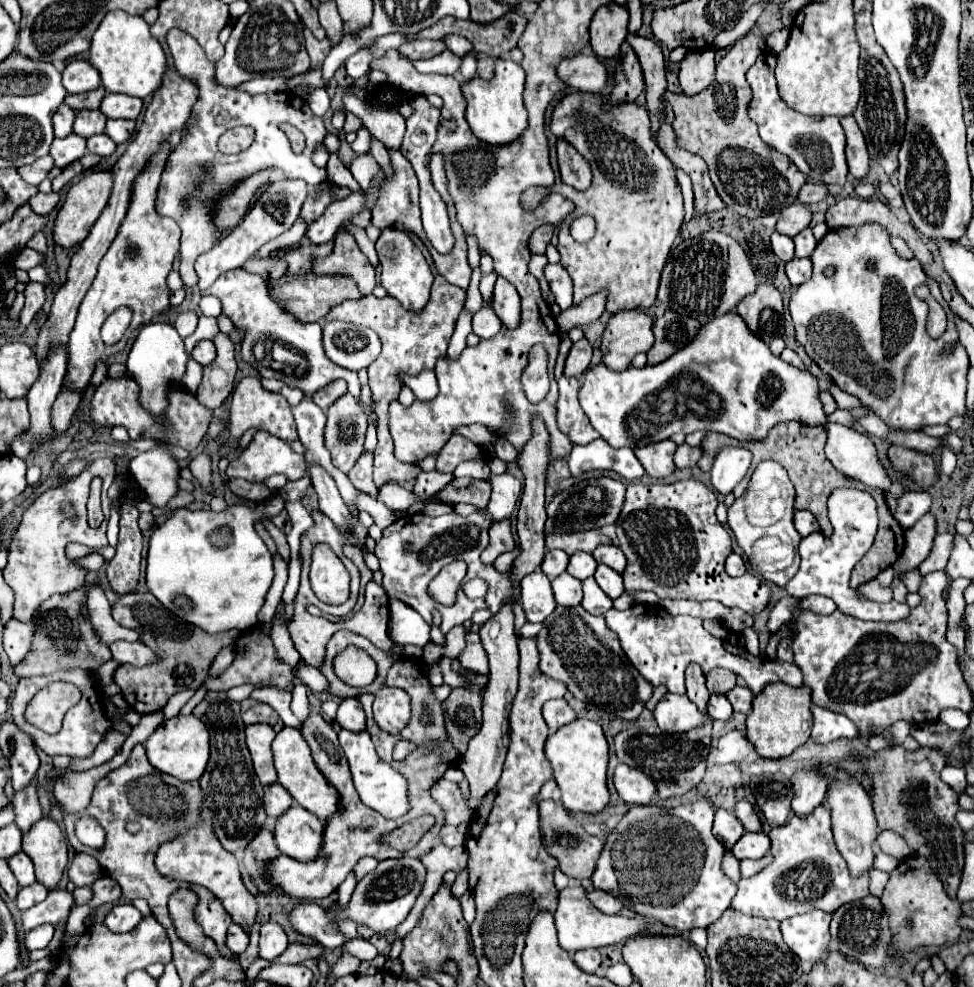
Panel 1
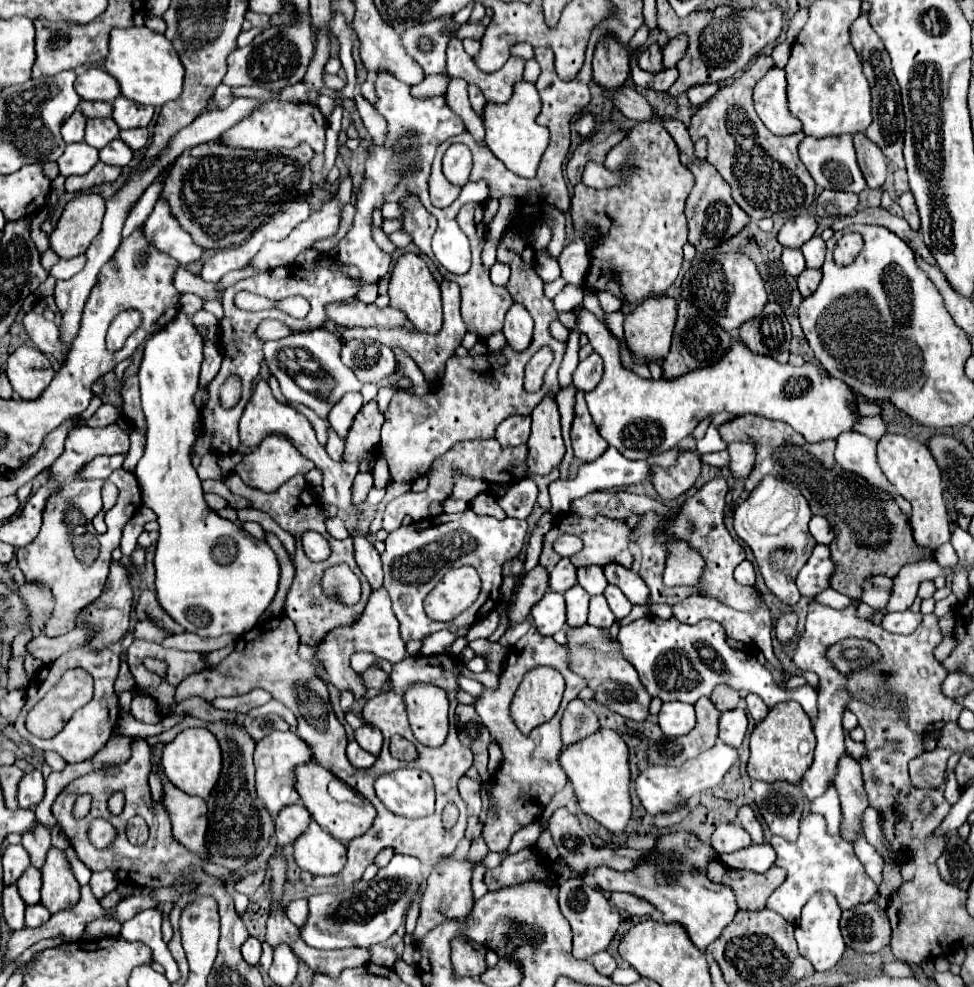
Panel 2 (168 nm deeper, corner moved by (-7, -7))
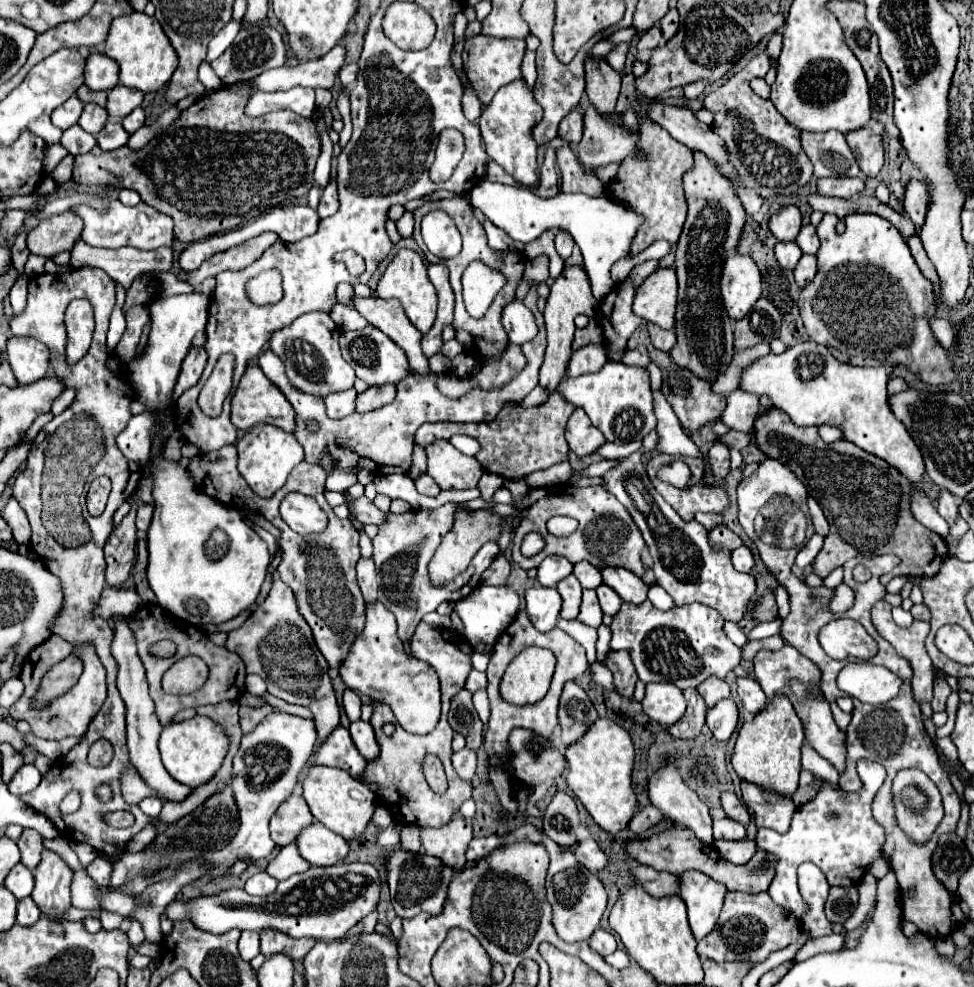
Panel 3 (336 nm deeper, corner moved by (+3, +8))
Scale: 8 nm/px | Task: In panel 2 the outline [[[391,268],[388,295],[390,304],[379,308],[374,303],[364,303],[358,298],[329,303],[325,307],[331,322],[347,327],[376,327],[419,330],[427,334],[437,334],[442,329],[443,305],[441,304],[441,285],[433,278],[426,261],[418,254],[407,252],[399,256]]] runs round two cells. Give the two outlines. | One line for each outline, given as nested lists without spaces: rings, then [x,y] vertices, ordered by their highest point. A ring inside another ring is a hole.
[[[407,252],[399,257],[391,268],[387,293],[390,296],[389,305],[404,312],[414,329],[427,334],[437,334],[443,323],[441,285],[434,280],[426,261],[420,255]]]
[[[358,298],[329,303],[325,307],[331,322],[347,327],[403,327],[414,331],[414,326],[406,314],[396,308],[379,308],[374,303],[364,303]]]

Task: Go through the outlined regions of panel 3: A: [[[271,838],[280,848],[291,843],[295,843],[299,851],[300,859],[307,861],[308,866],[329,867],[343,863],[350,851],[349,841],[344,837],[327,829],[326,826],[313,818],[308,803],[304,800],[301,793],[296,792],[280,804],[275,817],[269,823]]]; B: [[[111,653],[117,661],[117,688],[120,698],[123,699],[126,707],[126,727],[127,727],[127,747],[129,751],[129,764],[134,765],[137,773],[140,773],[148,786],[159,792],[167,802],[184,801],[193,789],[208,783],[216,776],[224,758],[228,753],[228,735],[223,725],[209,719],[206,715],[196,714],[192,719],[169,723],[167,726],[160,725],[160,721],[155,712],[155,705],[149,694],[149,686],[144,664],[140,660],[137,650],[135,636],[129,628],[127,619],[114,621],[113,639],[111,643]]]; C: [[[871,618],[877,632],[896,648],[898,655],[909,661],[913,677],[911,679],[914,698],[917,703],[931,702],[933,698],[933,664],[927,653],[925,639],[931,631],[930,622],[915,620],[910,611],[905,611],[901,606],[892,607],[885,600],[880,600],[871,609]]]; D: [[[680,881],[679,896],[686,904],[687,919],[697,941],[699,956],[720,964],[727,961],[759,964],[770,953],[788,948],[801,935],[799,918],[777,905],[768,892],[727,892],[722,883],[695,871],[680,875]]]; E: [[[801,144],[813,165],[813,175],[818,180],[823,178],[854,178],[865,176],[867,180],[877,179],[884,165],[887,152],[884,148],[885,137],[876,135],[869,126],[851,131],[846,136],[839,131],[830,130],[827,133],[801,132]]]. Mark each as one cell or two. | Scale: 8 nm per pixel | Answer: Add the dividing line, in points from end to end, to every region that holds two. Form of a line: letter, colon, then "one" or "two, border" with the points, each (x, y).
A: two, border (315, 822), (305, 828), (298, 835), (295, 842)
B: two, border (163, 726), (158, 740), (161, 763), (175, 780), (192, 789)
C: two, border (892, 607), (890, 614), (899, 626), (907, 627), (915, 620)
D: two, border (726, 891), (713, 929), (697, 941)
E: two, border (845, 136), (845, 140), (862, 174)

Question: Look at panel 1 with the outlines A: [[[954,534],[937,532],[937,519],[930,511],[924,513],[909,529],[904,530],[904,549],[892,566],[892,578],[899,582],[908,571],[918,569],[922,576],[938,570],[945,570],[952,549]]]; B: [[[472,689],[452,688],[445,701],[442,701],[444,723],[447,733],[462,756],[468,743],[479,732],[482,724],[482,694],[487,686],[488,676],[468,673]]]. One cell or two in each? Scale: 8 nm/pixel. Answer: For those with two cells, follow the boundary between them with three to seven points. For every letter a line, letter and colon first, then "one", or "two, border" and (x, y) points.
A: two, border (938, 533), (934, 537), (928, 557), (918, 568)
B: one

